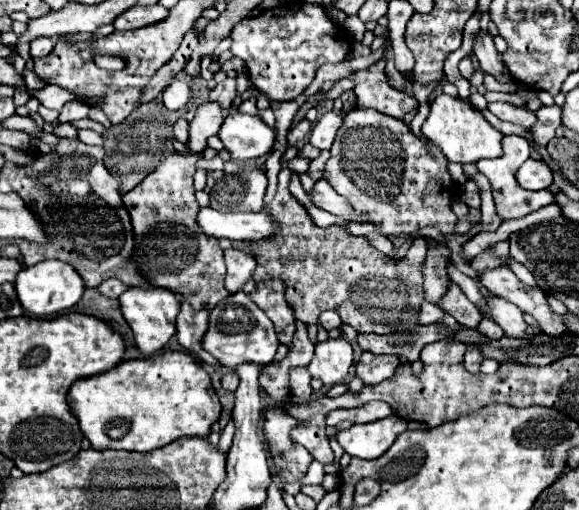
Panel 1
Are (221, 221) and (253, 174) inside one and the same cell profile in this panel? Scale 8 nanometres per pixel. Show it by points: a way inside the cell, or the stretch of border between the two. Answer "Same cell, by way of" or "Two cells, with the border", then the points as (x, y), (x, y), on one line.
Two cells, with the border (209, 207), (216, 208), (217, 210), (223, 212), (237, 211), (259, 213), (263, 211)

